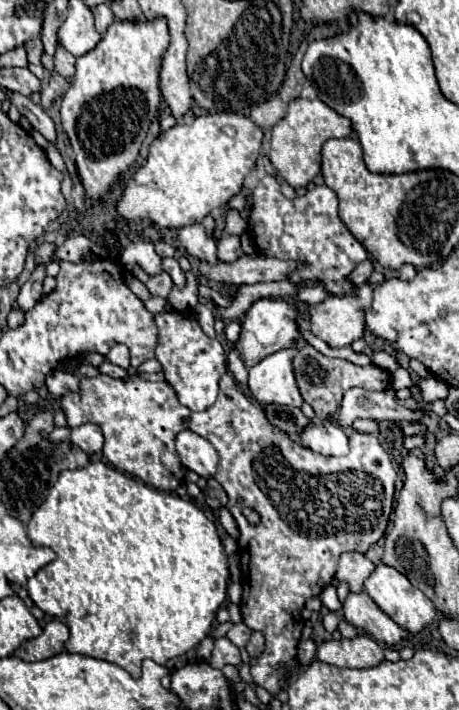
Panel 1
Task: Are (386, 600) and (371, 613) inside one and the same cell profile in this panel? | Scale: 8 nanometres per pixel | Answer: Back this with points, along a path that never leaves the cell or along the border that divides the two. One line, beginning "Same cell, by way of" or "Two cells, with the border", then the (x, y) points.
Two cells, with the border (364, 590), (374, 600), (374, 603), (382, 611), (386, 612), (390, 619), (393, 619), (402, 629), (406, 629), (409, 632)

